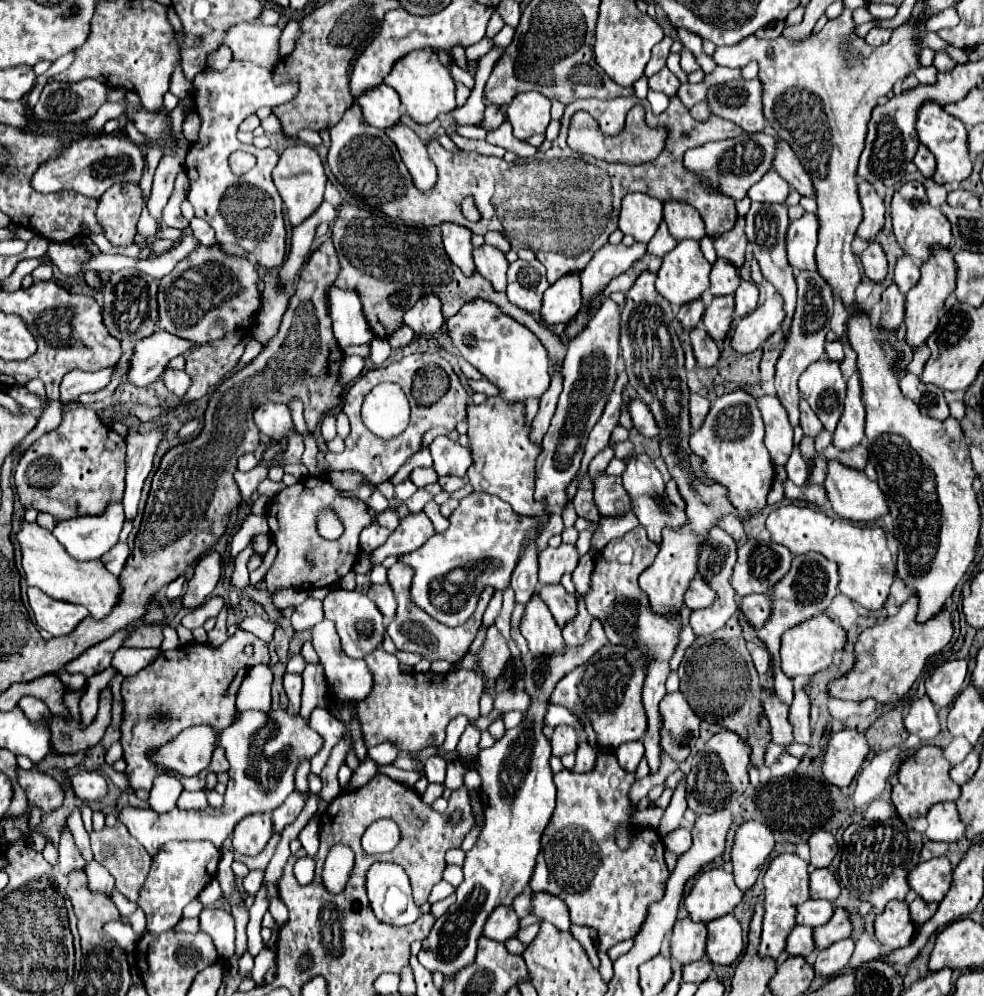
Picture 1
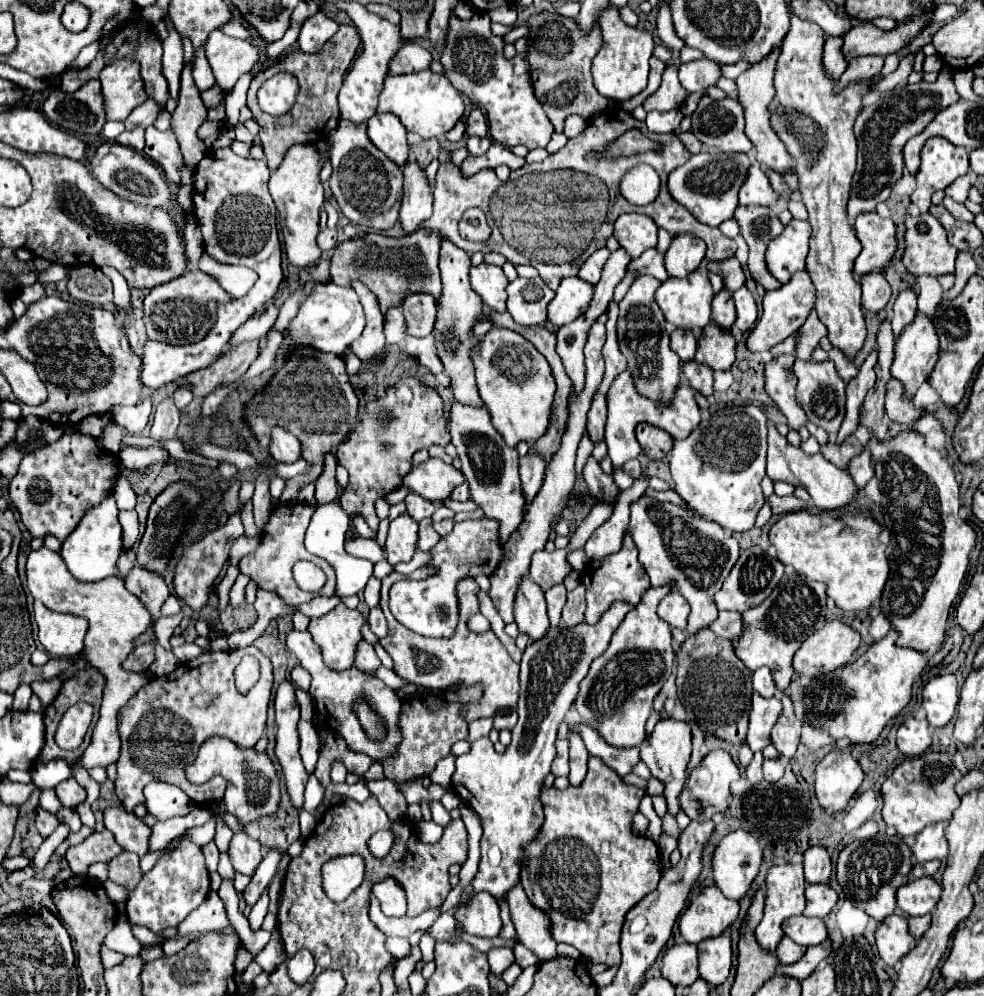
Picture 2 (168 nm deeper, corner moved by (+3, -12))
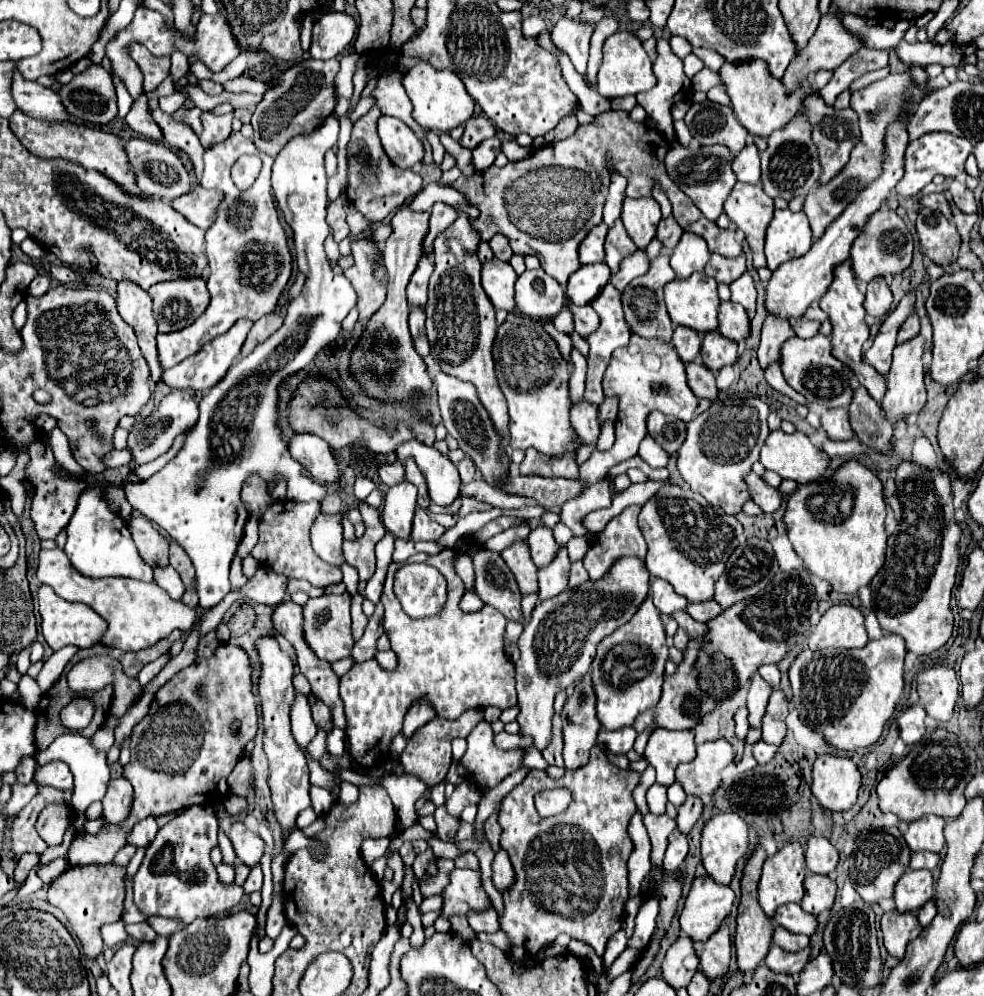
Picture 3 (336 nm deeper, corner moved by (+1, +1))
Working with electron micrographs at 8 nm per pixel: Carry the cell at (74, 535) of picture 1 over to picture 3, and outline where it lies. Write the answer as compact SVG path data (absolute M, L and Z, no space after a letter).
M96 485L92 489L86 489L80 499L78 507L66 525L68 541L66 541L66 555L74 569L86 577L100 579L100 577L130 577L140 579L146 583L152 583L152 569L144 563L144 559L138 555L138 549L132 541L130 529L126 527L126 521L122 521L120 515L112 513L108 509L108 503L104 501L104 489L106 485Z

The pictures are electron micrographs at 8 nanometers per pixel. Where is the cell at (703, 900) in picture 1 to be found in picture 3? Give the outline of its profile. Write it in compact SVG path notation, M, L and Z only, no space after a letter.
M710 875L696 877L678 917L680 929L692 941L706 941L730 913L734 891L728 885L718 885Z

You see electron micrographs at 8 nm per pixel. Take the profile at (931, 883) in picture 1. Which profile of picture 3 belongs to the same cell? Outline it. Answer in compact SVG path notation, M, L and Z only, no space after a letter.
M908 869L894 887L896 909L900 913L918 911L926 901L932 899L932 895L934 895L932 873L928 869L920 869L920 871Z

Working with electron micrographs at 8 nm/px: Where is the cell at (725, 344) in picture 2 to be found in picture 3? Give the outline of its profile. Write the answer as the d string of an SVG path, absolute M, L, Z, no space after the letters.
M710 331L704 335L702 349L700 349L700 359L710 371L718 371L726 365L736 363L736 349L738 345L726 337L722 337L716 331Z

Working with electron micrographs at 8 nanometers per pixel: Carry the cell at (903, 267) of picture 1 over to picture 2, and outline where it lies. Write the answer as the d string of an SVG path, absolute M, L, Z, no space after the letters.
M902 288L892 306L892 330L896 338L904 330L904 324L910 324L916 314L916 292L912 288Z

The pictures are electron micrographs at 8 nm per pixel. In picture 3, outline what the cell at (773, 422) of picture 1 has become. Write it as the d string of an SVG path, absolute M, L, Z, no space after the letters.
M780 429L772 431L764 441L760 463L782 479L796 483L812 483L828 469L828 457L822 457L822 451L804 433L796 431L788 435Z

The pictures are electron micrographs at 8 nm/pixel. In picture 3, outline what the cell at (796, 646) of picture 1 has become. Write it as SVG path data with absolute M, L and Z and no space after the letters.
M850 605L830 607L812 635L808 637L808 645L816 649L838 647L838 649L854 649L864 647L868 643L864 615L860 609Z

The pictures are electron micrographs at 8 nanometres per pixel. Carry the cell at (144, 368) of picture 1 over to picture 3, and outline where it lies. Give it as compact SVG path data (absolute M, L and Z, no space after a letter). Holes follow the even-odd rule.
M232 132L224 143L210 147L204 153L204 173L200 179L202 187L216 187L226 197L218 207L218 217L214 225L206 231L206 255L210 263L210 277L206 281L210 291L208 309L190 325L174 333L158 335L158 357L164 369L178 365L186 357L194 355L204 343L226 333L238 319L258 321L270 315L292 275L292 255L288 249L286 233L278 221L278 211L274 207L272 187L270 187L270 167L274 159L256 149L251 139L242 137L240 132ZM244 153L254 153L262 159L264 167L254 187L248 191L238 191L230 179L230 163Z

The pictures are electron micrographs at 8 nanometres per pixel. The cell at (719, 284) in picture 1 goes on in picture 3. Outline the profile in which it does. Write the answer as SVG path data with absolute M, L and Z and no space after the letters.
M724 301L720 305L720 315L718 315L720 327L718 331L730 339L730 341L744 341L750 335L750 319L744 311L744 307L740 307L738 303L732 301Z

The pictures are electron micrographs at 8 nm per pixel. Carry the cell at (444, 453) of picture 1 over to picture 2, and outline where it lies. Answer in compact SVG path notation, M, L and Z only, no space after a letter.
M428 458L418 468L412 468L404 478L404 484L412 492L432 502L446 500L460 482L464 482L462 470L442 462L440 458Z

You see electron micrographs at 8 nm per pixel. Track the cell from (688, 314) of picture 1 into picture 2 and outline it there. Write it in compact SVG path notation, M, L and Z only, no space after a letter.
M674 328L670 334L670 348L682 358L682 362L688 362L694 358L696 352L696 336L694 332L684 332L684 328Z

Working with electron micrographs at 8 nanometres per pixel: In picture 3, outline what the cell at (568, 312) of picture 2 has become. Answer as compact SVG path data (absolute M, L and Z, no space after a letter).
M606 263L582 265L570 277L566 295L574 305L586 305L598 295L598 291L602 291L602 287L606 287L610 277L610 267L606 267Z

